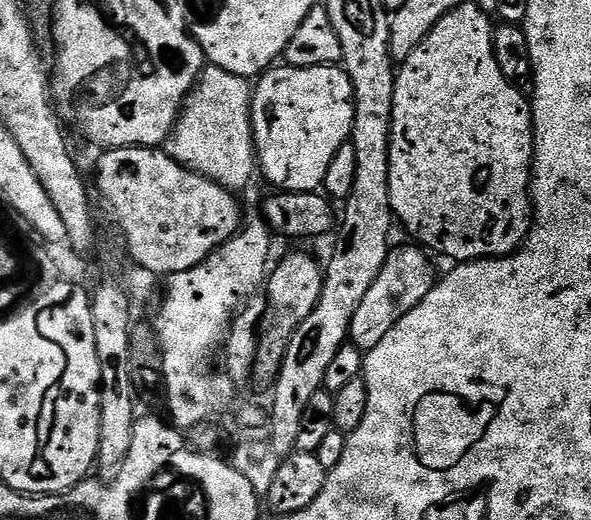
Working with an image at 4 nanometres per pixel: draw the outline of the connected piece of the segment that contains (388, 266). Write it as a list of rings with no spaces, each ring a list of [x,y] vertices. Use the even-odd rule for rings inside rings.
[[[394,245],[390,249],[375,284],[367,288],[367,296],[363,296],[359,308],[355,310],[348,341],[360,350],[367,352],[375,348],[375,344],[379,344],[379,340],[383,340],[383,336],[387,336],[387,332],[391,332],[391,328],[395,328],[395,324],[399,324],[399,320],[403,320],[403,316],[407,316],[407,312],[411,312],[411,308],[415,308],[415,304],[419,304],[427,292],[431,292],[435,273],[429,263],[430,255],[420,245],[412,245]]]

